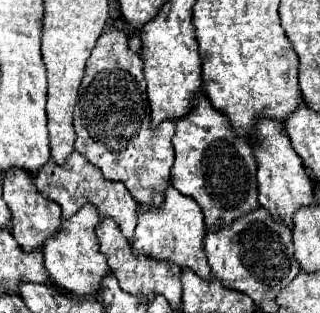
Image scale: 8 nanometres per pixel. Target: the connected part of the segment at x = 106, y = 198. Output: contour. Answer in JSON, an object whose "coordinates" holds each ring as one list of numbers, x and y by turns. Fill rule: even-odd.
{"coordinates":[[72,151,66,159,66,163,58,165,54,161,48,161,46,165,40,167,36,179,34,179,38,191,42,191,44,195,48,195,52,201,58,201,58,205,62,207,62,217,68,219,68,215,74,215,78,211,78,207,82,207,86,201,94,203,100,211,100,217,112,217,126,239,130,239,130,235,134,235,134,227,136,227,136,219,134,219,134,197,130,195,130,191,126,189,124,183,120,181,108,181,102,171,98,171,98,167,94,167,86,155]]}

